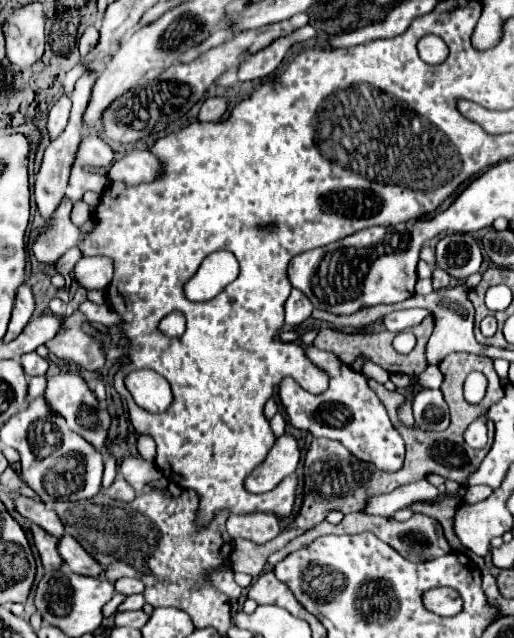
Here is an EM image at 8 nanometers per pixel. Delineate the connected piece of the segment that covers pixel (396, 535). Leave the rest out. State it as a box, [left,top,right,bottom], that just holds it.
[269,512,451,566]

